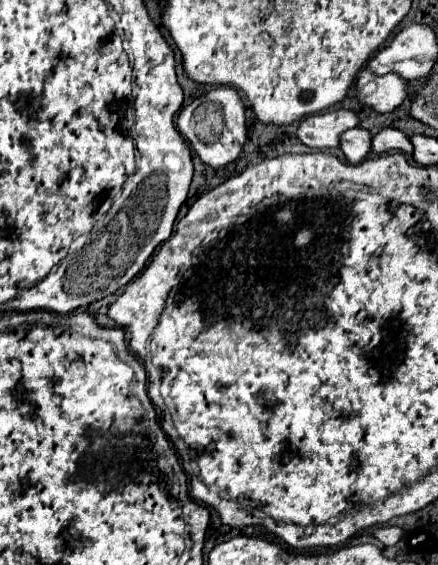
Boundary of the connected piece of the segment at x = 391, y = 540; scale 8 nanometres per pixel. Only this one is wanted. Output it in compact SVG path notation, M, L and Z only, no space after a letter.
M377 526L377 528L371 530L371 534L373 534L383 546L393 546L393 544L397 544L397 542L401 540L401 536L403 536L401 528L397 528L397 526Z

